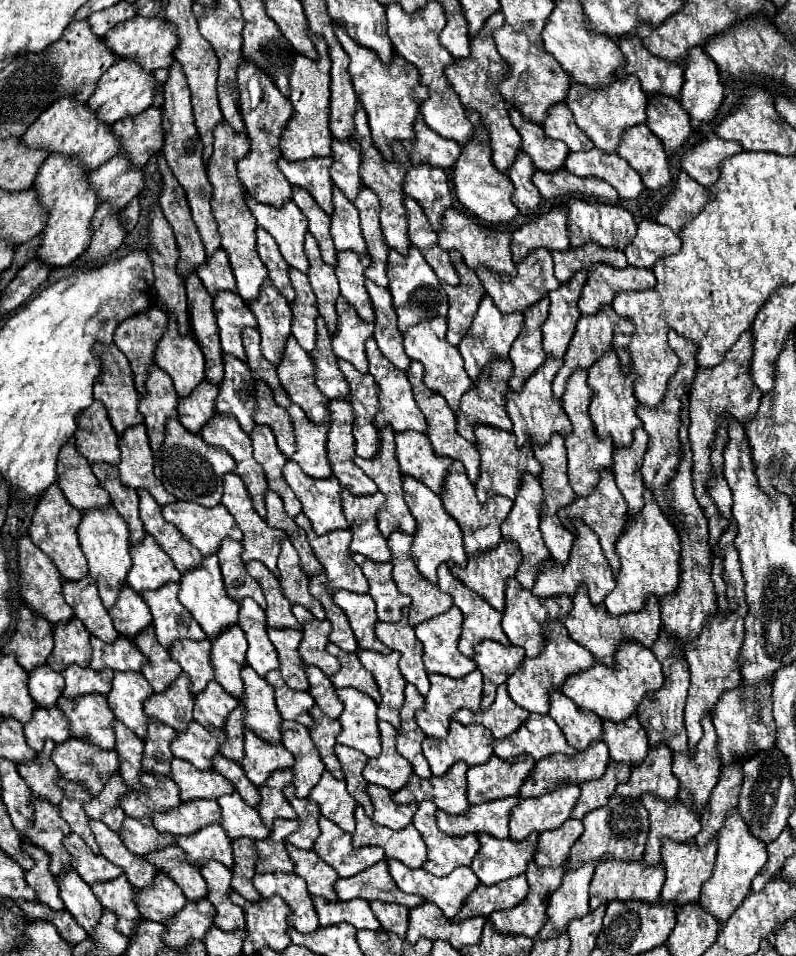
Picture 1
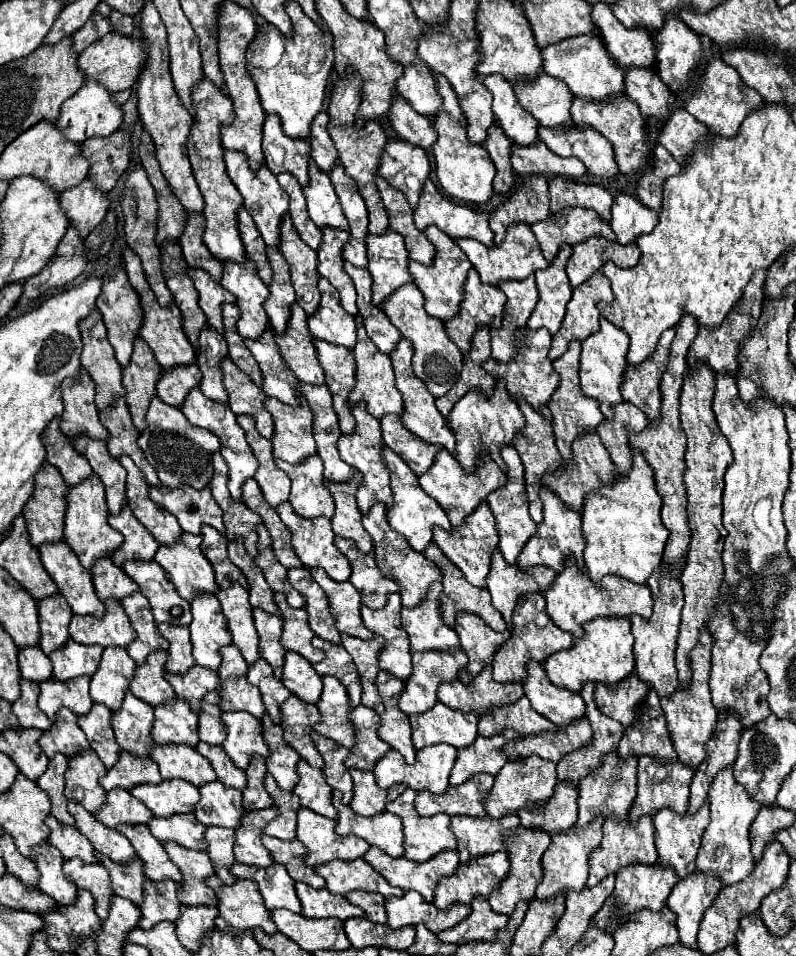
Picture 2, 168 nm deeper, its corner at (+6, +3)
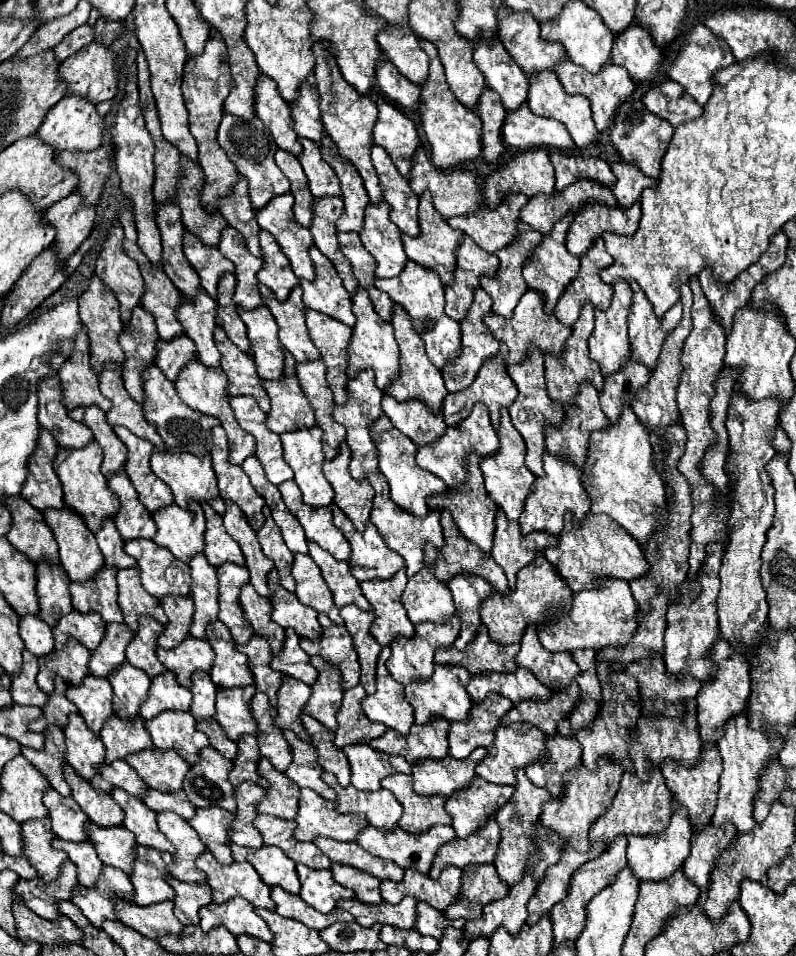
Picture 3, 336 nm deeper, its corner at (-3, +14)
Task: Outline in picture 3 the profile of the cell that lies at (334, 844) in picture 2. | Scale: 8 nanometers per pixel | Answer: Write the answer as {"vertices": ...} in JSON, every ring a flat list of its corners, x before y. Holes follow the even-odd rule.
{"vertices":[[300,790,298,814,296,814,296,840,312,842,316,836,352,842,356,834,368,824,364,814,340,814,334,802,320,798,312,790]]}

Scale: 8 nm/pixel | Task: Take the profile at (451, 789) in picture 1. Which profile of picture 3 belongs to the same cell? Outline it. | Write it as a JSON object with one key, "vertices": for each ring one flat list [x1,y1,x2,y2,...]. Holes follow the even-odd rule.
{"vertices":[[432,718,426,724,414,724,408,736,388,728,384,736,368,744,388,754,400,754,410,764,420,758,444,758,448,754,448,722,444,718]]}

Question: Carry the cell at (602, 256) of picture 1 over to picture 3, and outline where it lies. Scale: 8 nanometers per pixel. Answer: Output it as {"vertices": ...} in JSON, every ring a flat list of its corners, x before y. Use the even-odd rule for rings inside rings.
{"vertices":[[578,178,562,192,554,192,550,196,536,194,528,198,520,210,520,220,530,224,540,234,548,234,558,218,562,218,566,212,574,214,574,210,580,210,580,206,590,200,602,200,608,206,616,206,616,198,608,186,590,178]]}

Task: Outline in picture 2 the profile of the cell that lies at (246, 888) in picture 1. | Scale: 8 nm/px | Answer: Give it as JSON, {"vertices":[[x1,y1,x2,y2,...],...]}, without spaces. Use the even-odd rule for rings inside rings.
{"vertices":[[207,827,207,849,209,849,209,857,213,861,215,875,225,885,233,885,237,881,235,875,231,873,231,865,235,865,233,845,235,845,235,829]]}

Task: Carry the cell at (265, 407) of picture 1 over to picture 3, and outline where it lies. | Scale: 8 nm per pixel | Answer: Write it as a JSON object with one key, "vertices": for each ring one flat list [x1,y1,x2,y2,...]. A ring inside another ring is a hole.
{"vertices":[[216,326,214,342,216,342,216,346,222,354,220,368,228,376,226,392,230,396,250,394,258,402,260,410,266,412,270,408,270,398,268,398,268,394,264,394,264,388,260,386,260,376,256,374,256,368,252,366,250,354,246,354,240,348,232,346,232,342,228,342,222,326]]}

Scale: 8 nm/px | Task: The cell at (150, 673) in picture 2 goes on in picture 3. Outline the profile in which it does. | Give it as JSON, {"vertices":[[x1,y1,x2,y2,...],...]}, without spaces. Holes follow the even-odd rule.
{"vertices":[[142,614,138,618,138,630,132,638,132,642,128,644,126,648,126,660,144,670,148,676,156,676,156,674,162,674,166,668,162,666,162,662,156,658,156,638,158,634,162,632,162,624,156,622,154,618]]}

